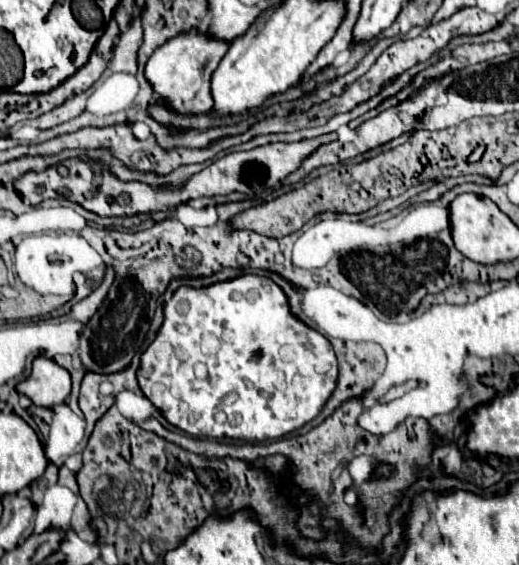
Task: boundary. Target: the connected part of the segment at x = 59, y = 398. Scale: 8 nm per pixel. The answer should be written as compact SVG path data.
M38 356L32 364L32 374L18 384L18 392L28 396L36 406L54 408L64 404L70 396L72 382L66 368L50 358Z

